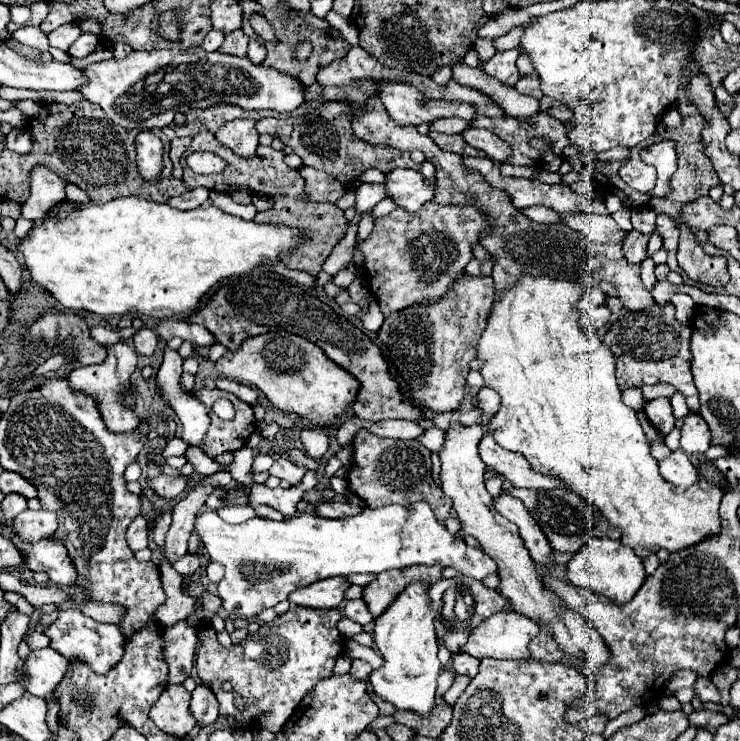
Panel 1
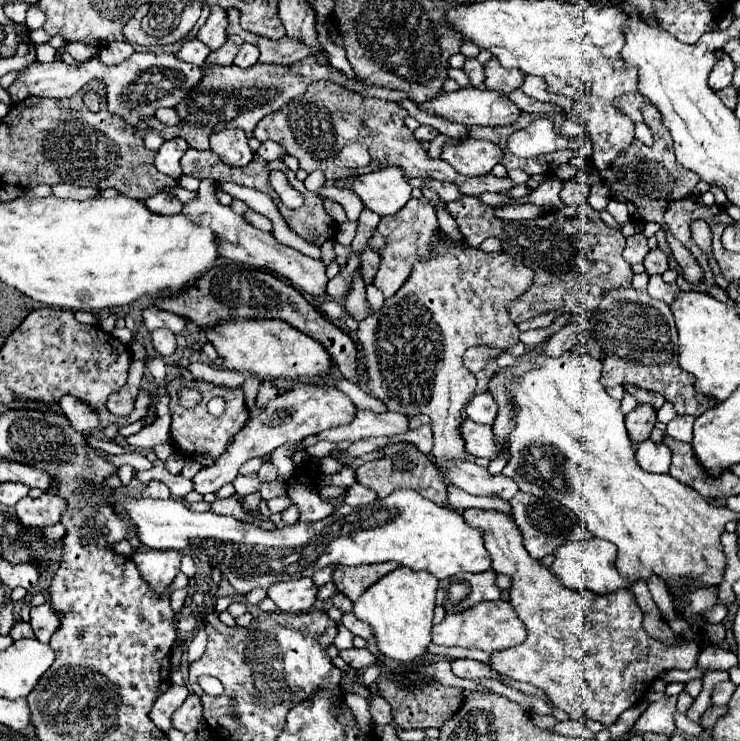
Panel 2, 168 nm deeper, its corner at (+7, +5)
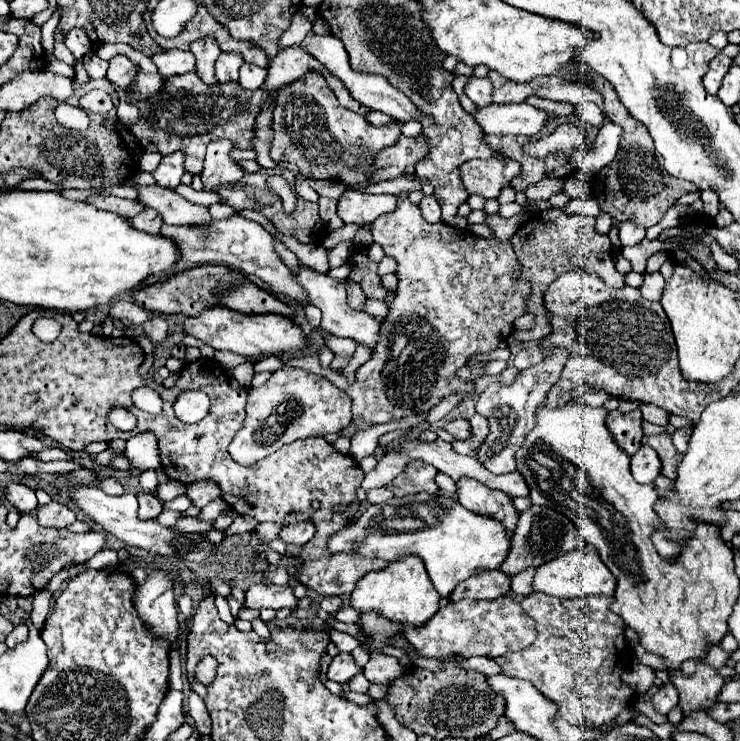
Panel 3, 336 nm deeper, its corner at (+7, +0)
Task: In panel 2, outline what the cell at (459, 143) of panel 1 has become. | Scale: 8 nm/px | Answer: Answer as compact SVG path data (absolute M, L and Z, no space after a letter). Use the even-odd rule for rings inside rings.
M467 138L459 146L445 146L441 158L463 176L485 176L501 162L503 150L493 142Z

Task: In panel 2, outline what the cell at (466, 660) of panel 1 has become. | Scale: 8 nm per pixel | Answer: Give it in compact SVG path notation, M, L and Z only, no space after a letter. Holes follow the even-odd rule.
M451 660L451 666L453 666L453 674L457 674L459 678L469 678L469 680L485 678L485 680L499 680L499 682L503 682L503 680L499 678L499 674L495 674L487 664L477 662L477 660Z

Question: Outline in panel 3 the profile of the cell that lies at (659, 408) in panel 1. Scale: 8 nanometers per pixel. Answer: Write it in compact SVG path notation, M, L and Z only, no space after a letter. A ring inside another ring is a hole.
M639 409L631 411L631 413L611 411L607 417L607 425L613 431L613 437L629 455L633 455L641 447L641 439L643 439L641 423L643 423L643 419L641 419Z

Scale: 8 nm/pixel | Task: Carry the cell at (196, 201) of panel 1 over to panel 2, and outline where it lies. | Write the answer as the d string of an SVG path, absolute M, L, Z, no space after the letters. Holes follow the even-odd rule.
M165 192L155 194L153 198L149 198L149 202L145 202L145 206L147 206L151 212L155 212L155 214L163 214L163 216L179 214L181 208L183 208L183 204L181 204L177 198L169 196L169 194L165 194Z

